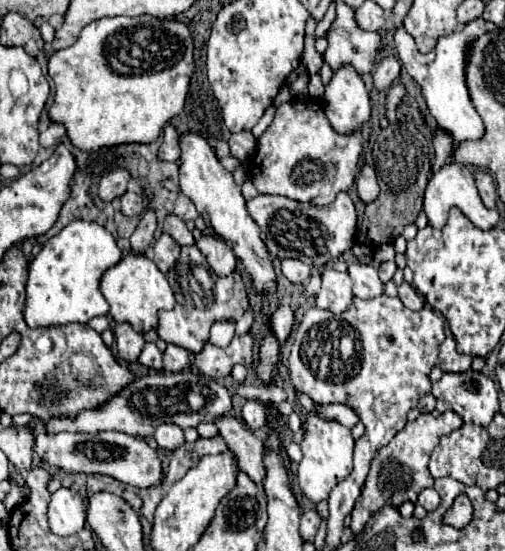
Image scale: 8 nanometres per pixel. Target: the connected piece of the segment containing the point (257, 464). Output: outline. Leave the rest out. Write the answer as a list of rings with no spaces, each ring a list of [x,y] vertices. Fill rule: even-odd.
[[[232,416],[216,418],[214,424],[218,428],[218,434],[222,434],[222,438],[226,440],[228,450],[234,454],[238,468],[246,472],[258,486],[262,486],[262,480],[266,476],[262,462],[264,442]]]

